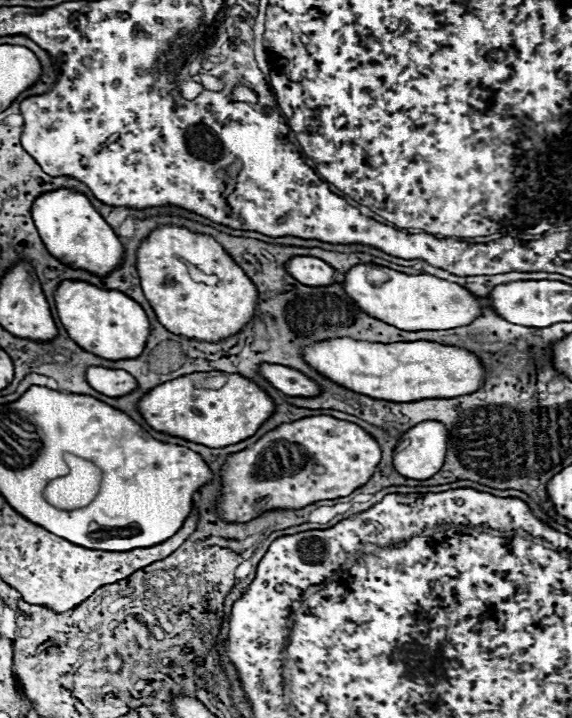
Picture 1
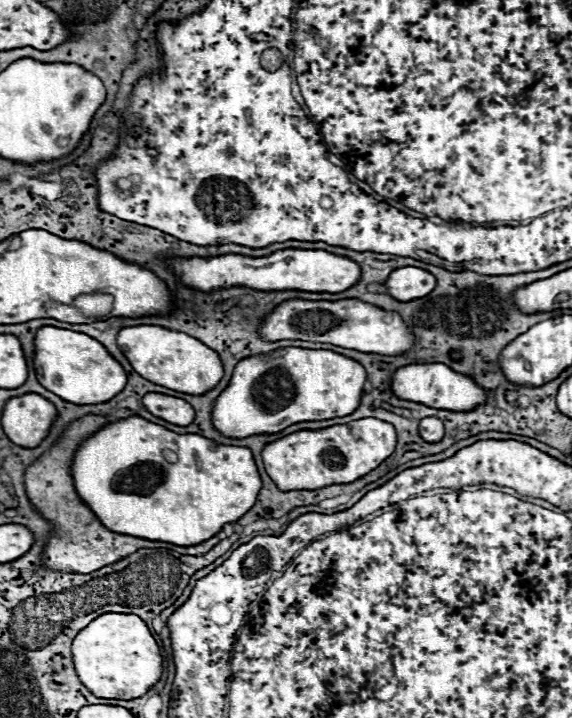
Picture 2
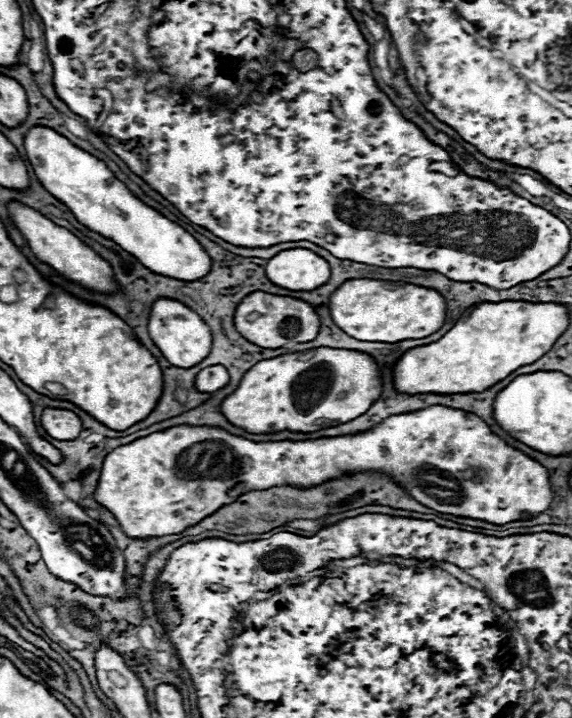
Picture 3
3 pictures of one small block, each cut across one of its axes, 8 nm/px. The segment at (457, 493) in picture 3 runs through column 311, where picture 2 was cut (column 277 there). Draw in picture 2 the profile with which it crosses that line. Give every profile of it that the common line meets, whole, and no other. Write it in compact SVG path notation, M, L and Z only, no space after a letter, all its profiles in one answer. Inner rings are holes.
M360 418L354 420L352 424L338 424L322 430L298 430L294 434L288 434L280 440L274 440L264 446L262 458L264 458L264 468L268 476L276 482L276 486L284 492L304 488L304 490L318 490L324 486L332 484L350 484L374 468L378 468L396 448L396 430L390 422L378 420L378 418Z

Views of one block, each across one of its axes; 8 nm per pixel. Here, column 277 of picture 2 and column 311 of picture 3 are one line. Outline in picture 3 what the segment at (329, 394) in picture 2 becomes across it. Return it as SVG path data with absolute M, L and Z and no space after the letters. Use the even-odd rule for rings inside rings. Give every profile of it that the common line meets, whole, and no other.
M314 348L306 352L260 360L258 364L254 364L254 368L250 368L250 372L242 376L238 388L222 400L220 412L230 424L244 428L246 432L252 434L276 434L282 430L318 432L322 428L340 426L358 418L380 398L380 392L382 392L380 370L368 354L334 348Z

